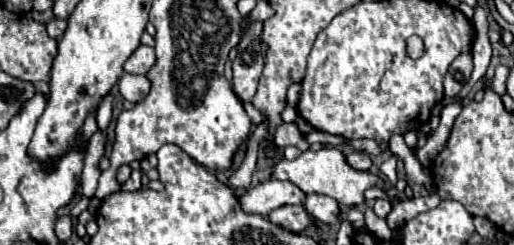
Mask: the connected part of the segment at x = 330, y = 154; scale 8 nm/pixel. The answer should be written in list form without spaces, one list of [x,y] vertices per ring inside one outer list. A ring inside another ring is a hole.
[[[323,147],[319,151],[305,151],[305,153],[301,153],[301,157],[293,159],[293,161],[287,161],[285,157],[281,157],[275,161],[273,177],[281,179],[281,181],[291,181],[307,195],[319,193],[319,195],[333,197],[339,201],[339,205],[345,205],[345,207],[357,207],[357,205],[365,203],[367,189],[383,187],[383,179],[379,175],[373,175],[369,171],[359,171],[359,169],[353,169],[351,165],[347,165],[345,155],[337,147]]]

